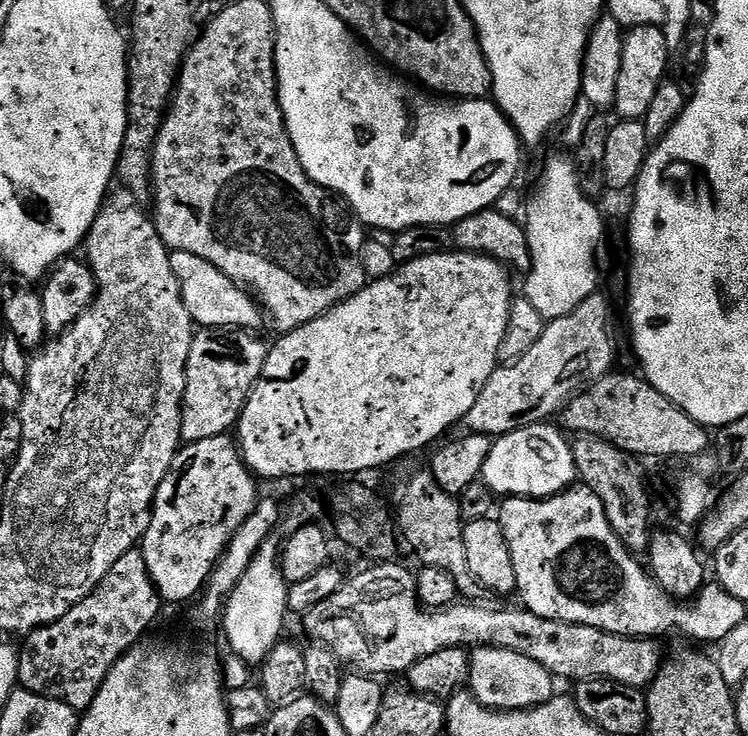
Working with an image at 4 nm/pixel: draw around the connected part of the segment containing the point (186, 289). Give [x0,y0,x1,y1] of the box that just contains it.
[172,252,262,330]

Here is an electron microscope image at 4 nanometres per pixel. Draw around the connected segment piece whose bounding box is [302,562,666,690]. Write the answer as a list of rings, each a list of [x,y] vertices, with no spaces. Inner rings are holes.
[[[380,562],[375,566],[368,566],[365,572],[360,572],[356,577],[349,579],[342,586],[342,590],[338,590],[338,594],[334,594],[330,598],[326,598],[326,602],[322,602],[319,606],[314,606],[314,610],[303,613],[304,628],[312,635],[311,639],[318,644],[325,644],[337,658],[341,665],[350,667],[357,673],[373,678],[385,678],[384,676],[392,676],[395,672],[400,674],[407,673],[410,666],[414,666],[414,662],[418,662],[422,658],[426,658],[426,654],[438,654],[438,650],[443,648],[458,648],[461,646],[487,646],[490,648],[505,648],[506,650],[514,650],[518,654],[526,654],[526,658],[534,658],[534,662],[538,662],[538,666],[542,666],[554,678],[560,676],[564,680],[572,680],[571,682],[579,682],[582,680],[609,680],[610,682],[622,682],[622,686],[634,686],[635,688],[644,690],[648,685],[655,680],[656,675],[660,672],[660,665],[664,663],[665,653],[660,653],[660,648],[655,639],[641,638],[639,636],[619,636],[618,634],[610,634],[598,630],[594,626],[582,626],[581,624],[567,624],[561,620],[551,620],[550,618],[542,618],[538,614],[528,611],[523,606],[515,606],[516,608],[487,608],[484,604],[476,604],[480,602],[456,602],[446,608],[438,608],[429,610],[420,602],[420,597],[416,595],[416,577],[413,569],[403,568],[397,562]]]

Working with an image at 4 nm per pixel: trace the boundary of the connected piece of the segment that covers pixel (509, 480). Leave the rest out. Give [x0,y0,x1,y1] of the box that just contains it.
[482,422,577,498]

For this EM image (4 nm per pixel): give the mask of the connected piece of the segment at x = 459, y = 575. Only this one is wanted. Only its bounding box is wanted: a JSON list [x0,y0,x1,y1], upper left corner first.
[394,471,482,598]

